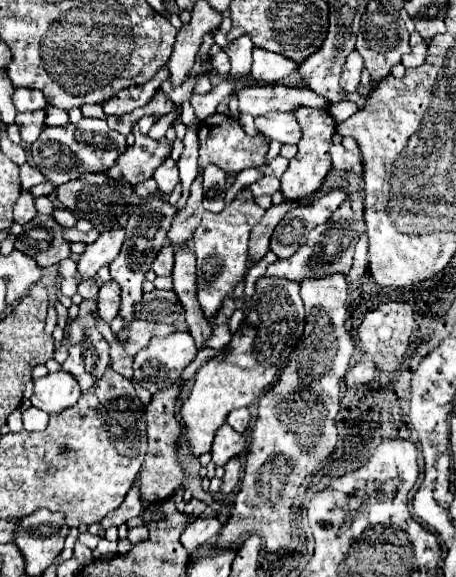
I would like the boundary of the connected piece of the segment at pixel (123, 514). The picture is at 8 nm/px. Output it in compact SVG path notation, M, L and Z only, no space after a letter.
M134 483L134 487L128 491L128 495L126 495L124 503L122 503L118 509L110 511L110 513L100 521L100 525L102 525L104 529L108 529L108 527L112 527L112 525L120 527L120 525L122 525L122 523L126 523L128 519L138 517L138 515L144 511L144 507L146 507L146 505L144 505L144 503L142 503L142 499L140 499L138 483Z

